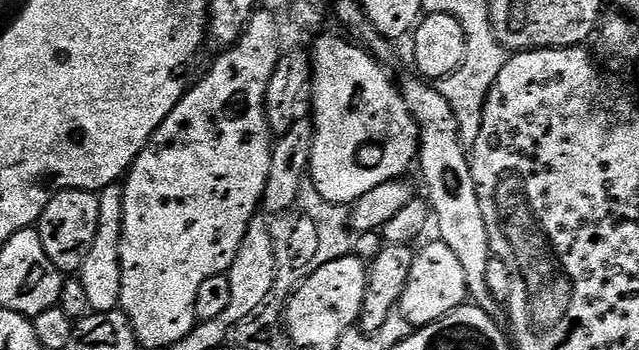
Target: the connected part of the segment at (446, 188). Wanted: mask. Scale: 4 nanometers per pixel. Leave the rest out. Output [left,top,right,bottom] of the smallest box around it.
[399,77,503,316]

